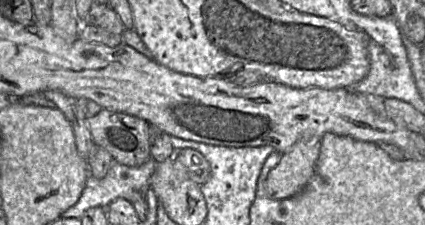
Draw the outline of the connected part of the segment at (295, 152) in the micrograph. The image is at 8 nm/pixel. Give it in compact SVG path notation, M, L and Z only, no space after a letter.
M321 138L295 143L280 154L277 165L265 180L265 193L271 199L285 199L300 193L312 178L320 153Z

